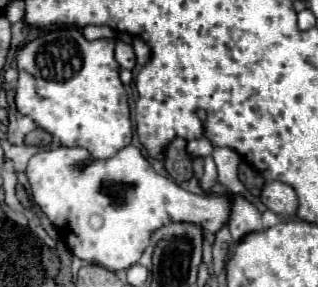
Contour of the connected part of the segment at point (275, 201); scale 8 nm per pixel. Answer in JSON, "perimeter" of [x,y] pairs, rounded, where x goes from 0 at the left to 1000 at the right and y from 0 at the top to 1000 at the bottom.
{"perimeter":[[[881,631],[836,638],[818,672],[818,700],[836,714],[843,735],[893,756],[931,749],[931,728],[937,728],[937,686],[925,659],[912,659],[912,645]]]}

